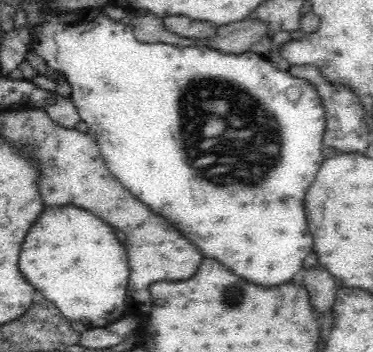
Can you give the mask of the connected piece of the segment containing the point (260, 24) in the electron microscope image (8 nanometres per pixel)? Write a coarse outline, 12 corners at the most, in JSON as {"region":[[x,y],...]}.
{"region":[[243,19],[218,27],[203,47],[243,53],[268,36],[268,23]]}

